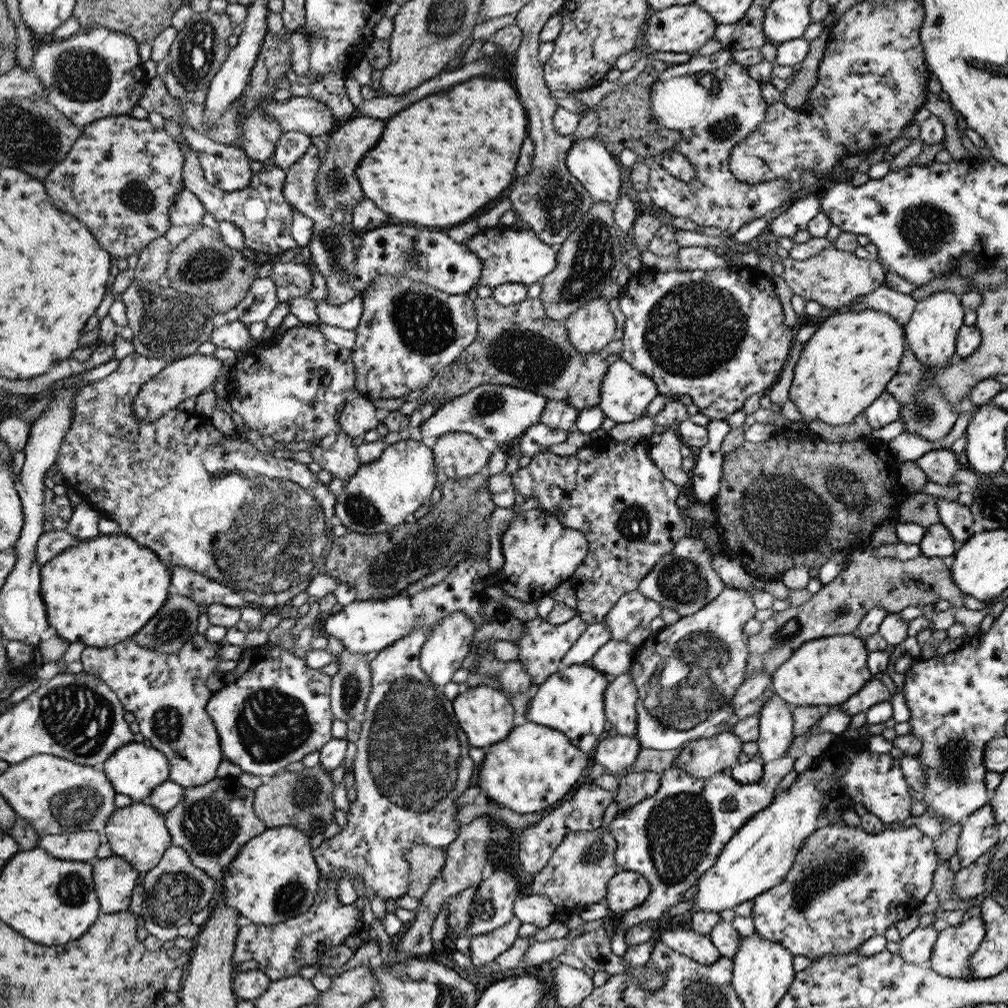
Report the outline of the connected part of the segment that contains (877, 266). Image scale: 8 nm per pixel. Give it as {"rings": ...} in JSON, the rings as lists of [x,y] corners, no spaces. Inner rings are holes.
{"rings":[[[835,248],[822,250],[807,259],[787,257],[782,260],[785,266],[782,277],[794,294],[804,301],[816,301],[823,308],[839,309],[848,306],[857,296],[864,296],[885,284],[886,272],[878,260],[871,257],[861,259],[854,253]]]}

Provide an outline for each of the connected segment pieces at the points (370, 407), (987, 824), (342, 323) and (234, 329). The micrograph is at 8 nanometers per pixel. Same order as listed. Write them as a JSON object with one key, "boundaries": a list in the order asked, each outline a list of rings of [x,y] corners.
{"boundaries":[[[[361,396],[349,400],[340,412],[339,423],[343,431],[355,437],[368,430],[376,429],[379,424],[376,409],[370,398]]],[[[990,802],[975,810],[963,822],[957,842],[961,868],[970,866],[998,842],[998,827]]],[[[360,294],[338,307],[328,305],[326,300],[317,300],[314,304],[316,304],[314,308],[319,317],[317,324],[337,326],[344,330],[355,330],[360,324],[364,310],[364,301],[362,301]]],[[[235,318],[222,326],[214,327],[210,333],[209,341],[217,348],[230,348],[236,352],[242,351],[245,355],[256,344],[250,339],[247,325]]]]}

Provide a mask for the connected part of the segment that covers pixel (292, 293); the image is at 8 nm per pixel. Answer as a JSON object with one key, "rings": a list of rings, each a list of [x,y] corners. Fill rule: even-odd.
{"rings":[[[308,262],[278,263],[269,278],[275,282],[278,300],[287,302],[290,298],[306,298],[313,287],[313,269]]]}

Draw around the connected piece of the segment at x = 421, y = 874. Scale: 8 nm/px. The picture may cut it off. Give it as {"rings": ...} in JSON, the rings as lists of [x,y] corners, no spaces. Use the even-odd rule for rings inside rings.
{"rings":[[[415,844],[403,857],[411,865],[410,888],[407,894],[420,900],[432,881],[439,876],[445,863],[445,856],[440,849],[427,844]]]}

